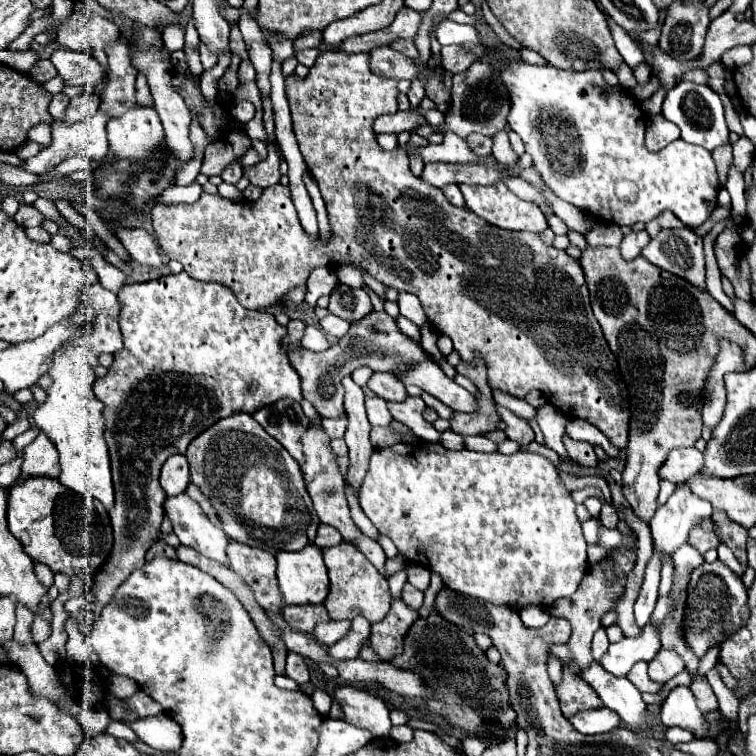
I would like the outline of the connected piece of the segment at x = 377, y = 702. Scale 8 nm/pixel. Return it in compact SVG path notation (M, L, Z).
M337 688L333 698L343 706L345 722L369 730L375 738L387 738L391 732L389 710L381 698L357 688Z

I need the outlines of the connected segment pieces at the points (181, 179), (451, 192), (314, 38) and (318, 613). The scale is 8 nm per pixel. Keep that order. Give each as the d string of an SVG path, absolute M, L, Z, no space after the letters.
M195 146L195 150L197 150L197 156L193 156L193 160L189 160L187 164L183 164L179 170L177 170L177 174L175 174L175 182L179 184L179 186L185 186L185 184L191 184L193 180L195 180L195 176L199 174L199 170L201 170L201 160L203 160L203 146Z
M447 184L447 186L443 186L441 190L443 190L443 194L447 196L447 200L449 200L449 202L453 202L453 206L465 206L463 196L461 196L461 192L459 192L459 186L457 186L457 184Z
M301 34L301 38L293 44L295 50L307 50L307 48L315 48L321 42L321 34Z
M323 604L309 606L283 606L283 618L293 630L301 630L305 634L313 634L319 622L327 622L329 614Z

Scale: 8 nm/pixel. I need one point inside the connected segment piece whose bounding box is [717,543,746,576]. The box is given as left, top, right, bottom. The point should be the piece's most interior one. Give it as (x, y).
(725, 555)

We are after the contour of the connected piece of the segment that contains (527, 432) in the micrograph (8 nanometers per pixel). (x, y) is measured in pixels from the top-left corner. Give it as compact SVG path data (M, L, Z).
M495 403L495 407L499 412L501 412L501 420L507 424L507 428L505 428L505 434L509 436L509 438L513 438L515 442L521 442L521 446L525 446L525 444L529 444L531 440L533 440L533 430L531 430L531 426L525 422L525 420L521 420L521 418L517 418L513 412L509 412L507 408L501 408L497 403Z

